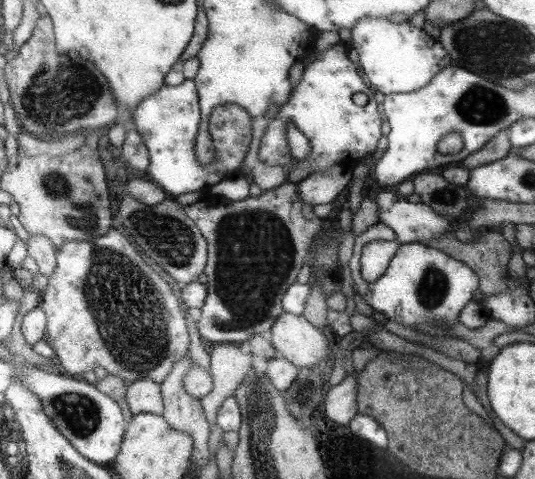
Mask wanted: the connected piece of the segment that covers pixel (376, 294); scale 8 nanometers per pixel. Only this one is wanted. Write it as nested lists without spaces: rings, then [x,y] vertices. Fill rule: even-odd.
[[[376,223],[369,226],[353,240],[353,251],[348,260],[348,268],[353,284],[359,296],[373,311],[387,316],[387,320],[411,327],[413,324],[428,324],[438,328],[450,328],[456,324],[460,308],[472,298],[478,288],[478,278],[471,267],[458,259],[448,258],[446,253],[434,246],[422,242],[400,243],[386,270],[367,283],[360,274],[359,258],[365,244],[371,240],[394,240],[396,235],[385,224]]]

